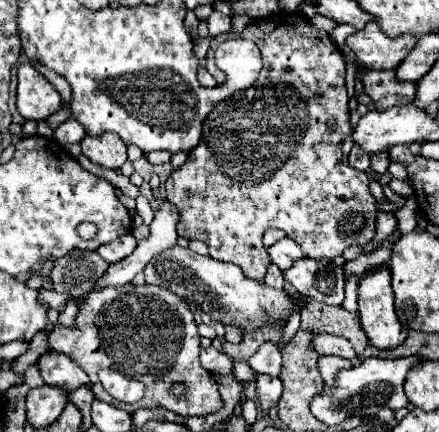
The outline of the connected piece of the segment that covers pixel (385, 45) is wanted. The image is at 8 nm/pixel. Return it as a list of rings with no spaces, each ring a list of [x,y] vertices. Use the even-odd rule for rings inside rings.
[[[376,23],[368,25],[364,33],[354,33],[346,39],[346,45],[358,55],[360,63],[376,71],[396,69],[416,43],[418,37],[412,37],[412,33],[402,33],[400,37],[392,39]]]

